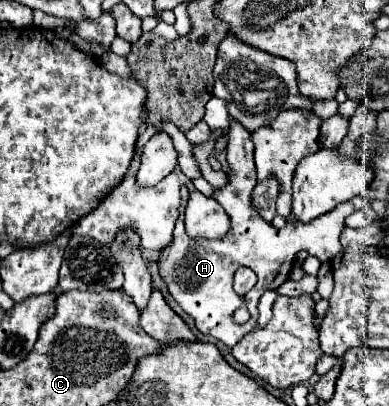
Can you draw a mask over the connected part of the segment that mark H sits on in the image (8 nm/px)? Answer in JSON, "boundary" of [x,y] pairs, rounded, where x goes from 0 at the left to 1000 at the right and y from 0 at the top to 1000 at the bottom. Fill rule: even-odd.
{"boundary":[[[596,293],[591,323],[586,323],[586,362],[581,362],[581,397],[596,411],[596,426],[586,431],[591,451],[576,466],[555,466],[545,480],[591,530],[596,569],[566,594],[488,589],[478,579],[473,552],[483,466],[478,458],[468,458],[447,594],[437,608],[411,618],[411,638],[406,638],[406,663],[411,663],[416,687],[432,702],[432,717],[463,746],[463,756],[504,791],[509,815],[571,840],[586,855],[602,855],[638,815],[653,810],[653,800],[663,791],[668,732],[679,727],[679,717],[710,712],[740,687],[740,677],[756,658],[756,643],[761,643],[761,623],[781,613],[797,628],[817,633],[828,648],[843,648],[848,638],[859,638],[874,618],[869,584],[884,564],[884,539],[946,500],[936,480],[920,480],[920,485],[869,505],[859,520],[828,530],[823,539],[807,539],[797,549],[771,549],[761,539],[746,539],[735,549],[735,559],[710,564],[699,549],[684,549],[663,530],[663,515],[648,505],[648,490],[643,490],[643,480],[658,461],[658,411],[653,411],[648,377],[653,377],[653,352],[643,342],[643,328],[617,303],[602,303],[602,293]],[[622,653],[643,658],[663,677],[663,697],[632,727],[612,727],[596,712],[596,682],[602,682],[607,663]],[[622,751],[643,766],[643,791],[627,800],[607,800],[596,791],[596,771]]]}

